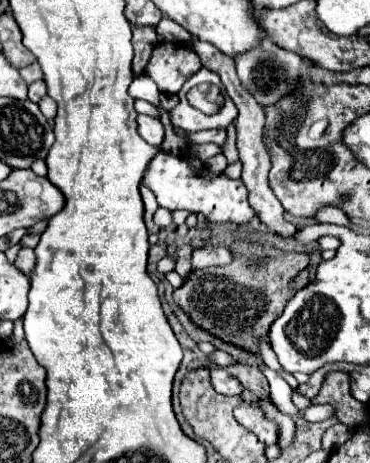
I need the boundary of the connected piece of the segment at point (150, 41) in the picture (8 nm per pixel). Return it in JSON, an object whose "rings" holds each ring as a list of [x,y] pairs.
{"rings":[[[146,26],[146,28],[132,28],[134,30],[134,36],[132,36],[132,44],[134,44],[134,64],[132,64],[132,70],[134,74],[142,74],[148,60],[150,60],[150,54],[156,46],[156,30],[152,26]]]}

